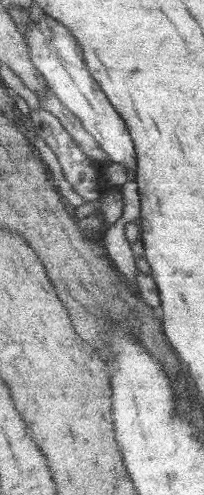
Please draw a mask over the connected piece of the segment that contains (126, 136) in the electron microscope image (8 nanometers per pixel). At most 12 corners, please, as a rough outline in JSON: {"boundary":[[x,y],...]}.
{"boundary":[[49,17],[28,23],[34,65],[106,155],[137,179],[135,143]]}

